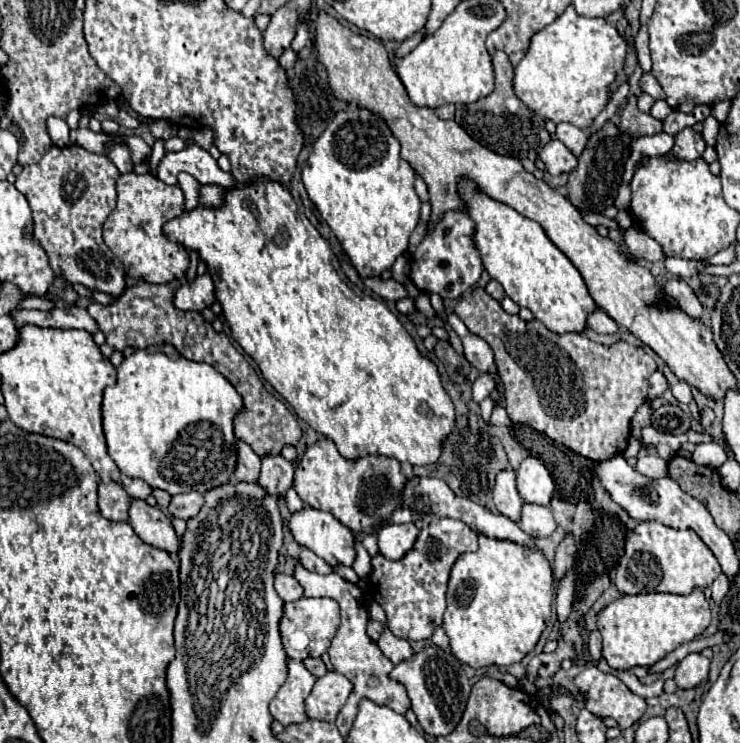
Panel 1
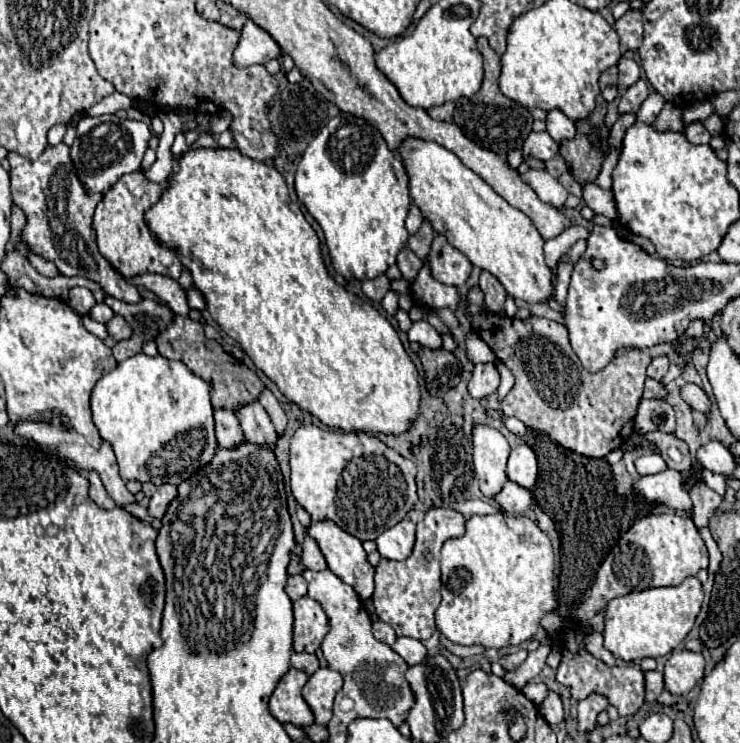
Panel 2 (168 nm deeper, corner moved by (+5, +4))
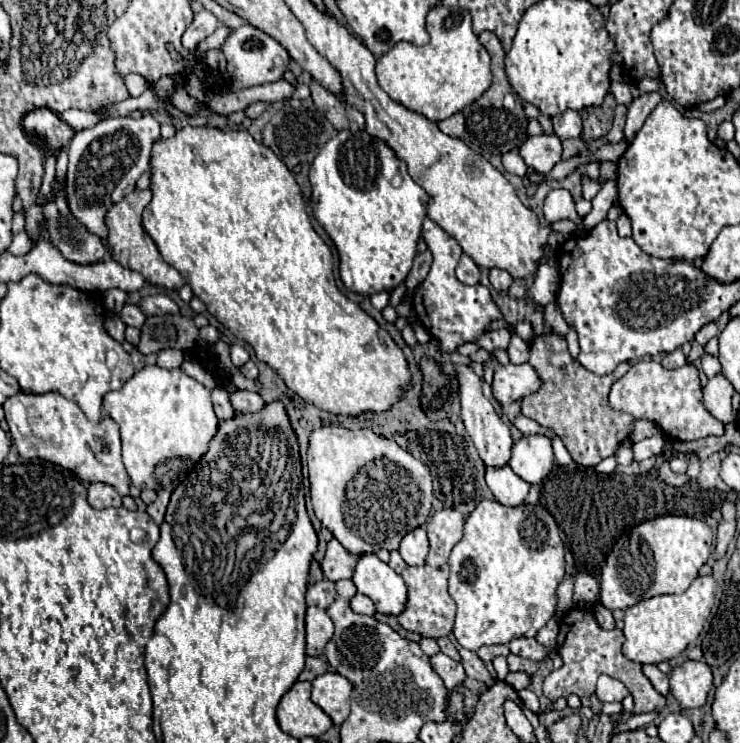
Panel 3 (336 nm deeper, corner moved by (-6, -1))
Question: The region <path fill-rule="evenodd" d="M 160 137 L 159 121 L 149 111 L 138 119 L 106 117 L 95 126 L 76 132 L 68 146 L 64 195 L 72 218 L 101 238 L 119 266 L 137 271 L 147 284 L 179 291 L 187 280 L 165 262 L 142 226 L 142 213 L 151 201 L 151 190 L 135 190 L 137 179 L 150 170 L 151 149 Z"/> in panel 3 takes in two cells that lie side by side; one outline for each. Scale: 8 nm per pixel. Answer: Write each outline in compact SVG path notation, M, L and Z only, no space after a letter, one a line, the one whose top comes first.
M144 111L138 119L130 116L101 119L95 126L76 132L68 146L64 188L68 210L80 226L98 235L107 247L107 213L111 206L133 193L137 179L150 170L151 149L160 137L159 121Z
M134 190L133 193L126 195L121 199L120 203L111 206L111 210L106 216L106 226L108 235L106 243L108 244L108 252L112 255L112 259L131 271L137 271L145 278L147 284L163 287L168 291L179 291L181 287L186 285L187 280L175 267L171 267L161 257L157 246L153 239L144 232L142 226L142 213L151 201L151 190Z

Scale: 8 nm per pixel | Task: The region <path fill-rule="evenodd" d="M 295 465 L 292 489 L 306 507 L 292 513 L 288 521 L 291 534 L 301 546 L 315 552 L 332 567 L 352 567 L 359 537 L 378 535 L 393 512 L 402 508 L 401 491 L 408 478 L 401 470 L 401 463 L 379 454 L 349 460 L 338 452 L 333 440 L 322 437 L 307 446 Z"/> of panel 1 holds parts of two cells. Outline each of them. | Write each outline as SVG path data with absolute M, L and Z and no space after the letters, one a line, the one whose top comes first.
M322 437L307 446L294 469L292 489L306 507L329 512L358 536L378 535L391 515L402 508L401 491L408 478L396 458L367 454L354 460L341 455L333 440Z
M305 507L305 509L299 512L292 513L288 525L291 534L295 537L295 541L315 552L327 564L332 567L353 566L356 557L355 543L360 536L353 533L342 522L339 522L333 514L324 510Z

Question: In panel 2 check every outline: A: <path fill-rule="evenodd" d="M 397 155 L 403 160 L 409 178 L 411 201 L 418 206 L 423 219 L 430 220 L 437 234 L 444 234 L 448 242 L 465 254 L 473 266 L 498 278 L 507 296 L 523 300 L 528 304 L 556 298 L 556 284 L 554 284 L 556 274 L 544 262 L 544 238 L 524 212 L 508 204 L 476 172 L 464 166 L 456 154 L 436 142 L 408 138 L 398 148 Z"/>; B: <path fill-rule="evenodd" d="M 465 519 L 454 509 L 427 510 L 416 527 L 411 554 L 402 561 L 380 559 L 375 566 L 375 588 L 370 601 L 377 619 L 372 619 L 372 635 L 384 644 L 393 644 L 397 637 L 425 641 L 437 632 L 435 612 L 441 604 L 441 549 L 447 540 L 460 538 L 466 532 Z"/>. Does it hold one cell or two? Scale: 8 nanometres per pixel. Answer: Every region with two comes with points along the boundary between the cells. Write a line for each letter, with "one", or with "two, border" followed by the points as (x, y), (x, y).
A: one
B: two, border (377, 619), (385, 621), (393, 629), (396, 637)

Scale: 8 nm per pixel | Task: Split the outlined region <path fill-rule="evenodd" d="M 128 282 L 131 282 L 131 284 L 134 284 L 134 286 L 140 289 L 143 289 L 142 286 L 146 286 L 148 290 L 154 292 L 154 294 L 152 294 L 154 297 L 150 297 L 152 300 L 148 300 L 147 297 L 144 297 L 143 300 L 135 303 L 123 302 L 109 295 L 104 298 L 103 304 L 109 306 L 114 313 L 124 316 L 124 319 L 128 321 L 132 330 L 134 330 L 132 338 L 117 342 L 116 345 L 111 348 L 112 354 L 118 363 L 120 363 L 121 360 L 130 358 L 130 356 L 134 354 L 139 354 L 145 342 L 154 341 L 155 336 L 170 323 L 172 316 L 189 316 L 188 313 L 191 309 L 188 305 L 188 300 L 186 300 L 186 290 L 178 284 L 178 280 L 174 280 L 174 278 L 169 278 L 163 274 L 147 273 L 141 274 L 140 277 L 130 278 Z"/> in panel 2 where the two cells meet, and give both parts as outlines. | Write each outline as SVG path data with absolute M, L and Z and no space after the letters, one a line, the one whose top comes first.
M141 274L140 277L128 279L128 282L143 289L146 286L148 290L152 290L154 298L159 299L172 310L174 315L189 316L190 306L186 300L186 290L178 284L178 280L169 278L163 274Z
M107 295L103 304L109 306L114 313L121 314L134 330L134 335L128 340L117 342L111 348L114 358L121 360L139 354L145 342L154 341L156 335L170 323L174 316L172 310L159 299L144 297L140 302L123 302Z

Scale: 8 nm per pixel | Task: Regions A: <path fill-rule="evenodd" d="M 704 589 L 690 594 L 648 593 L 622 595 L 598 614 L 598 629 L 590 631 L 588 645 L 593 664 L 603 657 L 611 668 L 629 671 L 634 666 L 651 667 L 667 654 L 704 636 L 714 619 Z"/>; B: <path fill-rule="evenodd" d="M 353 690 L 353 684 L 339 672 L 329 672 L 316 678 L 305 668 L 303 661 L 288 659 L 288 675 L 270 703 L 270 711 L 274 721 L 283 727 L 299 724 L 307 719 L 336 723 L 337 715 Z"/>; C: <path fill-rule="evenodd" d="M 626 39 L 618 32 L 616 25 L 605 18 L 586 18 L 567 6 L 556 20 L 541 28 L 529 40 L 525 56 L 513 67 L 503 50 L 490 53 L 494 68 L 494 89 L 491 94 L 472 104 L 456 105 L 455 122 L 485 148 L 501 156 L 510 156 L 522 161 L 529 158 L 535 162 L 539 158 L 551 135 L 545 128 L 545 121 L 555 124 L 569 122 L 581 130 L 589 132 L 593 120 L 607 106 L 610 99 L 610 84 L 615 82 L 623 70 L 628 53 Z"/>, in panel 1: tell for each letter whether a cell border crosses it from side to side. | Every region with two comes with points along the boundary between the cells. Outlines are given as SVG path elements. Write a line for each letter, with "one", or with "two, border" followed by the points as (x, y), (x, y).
A: two, border (598, 629), (601, 635), (602, 656)
B: two, border (316, 678), (310, 692), (304, 698), (305, 712), (308, 718)
C: two, border (514, 67), (512, 91), (531, 110), (546, 120)

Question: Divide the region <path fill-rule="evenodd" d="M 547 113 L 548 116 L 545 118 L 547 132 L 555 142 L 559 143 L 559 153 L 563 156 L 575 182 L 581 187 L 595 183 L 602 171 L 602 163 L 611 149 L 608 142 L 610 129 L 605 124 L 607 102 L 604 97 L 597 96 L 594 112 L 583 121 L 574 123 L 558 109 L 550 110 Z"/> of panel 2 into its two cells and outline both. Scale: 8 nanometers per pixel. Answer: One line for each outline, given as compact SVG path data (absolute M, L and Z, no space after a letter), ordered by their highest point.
M599 95L594 112L586 120L575 122L576 137L559 143L559 153L569 173L581 187L596 182L602 171L602 163L610 152L610 129L605 124L606 113L607 102Z
M550 110L547 113L548 116L545 118L547 132L555 142L562 143L563 141L572 140L576 137L577 128L575 123L565 116L561 110Z

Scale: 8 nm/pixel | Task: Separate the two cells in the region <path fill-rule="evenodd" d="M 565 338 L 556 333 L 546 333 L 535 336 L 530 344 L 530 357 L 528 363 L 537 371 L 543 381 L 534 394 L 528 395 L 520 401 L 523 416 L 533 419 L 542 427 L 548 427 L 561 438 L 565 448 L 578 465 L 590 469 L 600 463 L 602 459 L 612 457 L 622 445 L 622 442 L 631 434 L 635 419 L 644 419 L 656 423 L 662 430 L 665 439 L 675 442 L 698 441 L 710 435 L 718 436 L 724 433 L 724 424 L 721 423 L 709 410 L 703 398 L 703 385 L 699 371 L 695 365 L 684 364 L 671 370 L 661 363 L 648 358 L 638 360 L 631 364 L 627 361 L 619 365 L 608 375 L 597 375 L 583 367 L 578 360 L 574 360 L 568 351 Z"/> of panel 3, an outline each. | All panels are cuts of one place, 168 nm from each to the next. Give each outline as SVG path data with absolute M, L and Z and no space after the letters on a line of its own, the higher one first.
M548 332L534 337L528 363L540 375L543 385L534 394L523 398L520 408L523 416L555 431L571 458L578 465L590 469L602 459L612 457L631 434L634 417L611 410L608 400L611 384L623 377L631 365L623 361L611 374L597 375L574 360L567 348L565 338L556 333Z
M648 358L631 364L623 377L611 384L608 395L611 410L632 415L634 419L644 419L656 423L665 439L675 442L698 441L710 435L724 433L721 423L709 410L703 398L703 385L695 365L684 364L671 370L661 363Z

